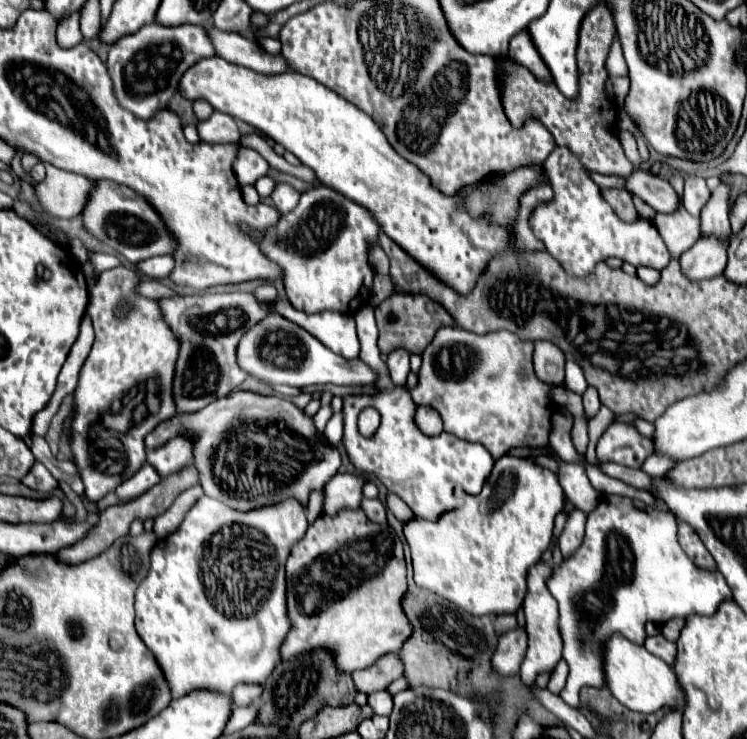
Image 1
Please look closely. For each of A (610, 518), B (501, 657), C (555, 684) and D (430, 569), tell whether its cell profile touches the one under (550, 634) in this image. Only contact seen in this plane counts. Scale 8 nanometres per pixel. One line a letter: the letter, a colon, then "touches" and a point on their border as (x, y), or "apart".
A: touches (558, 611)
B: touches (526, 651)
C: touches (556, 664)
D: touches (527, 583)

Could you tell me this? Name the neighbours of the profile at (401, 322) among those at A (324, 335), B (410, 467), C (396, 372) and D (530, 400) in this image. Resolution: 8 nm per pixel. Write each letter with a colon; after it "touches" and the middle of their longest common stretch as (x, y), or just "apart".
A: apart
B: touches (377, 331)
C: touches (400, 348)
D: touches (434, 334)

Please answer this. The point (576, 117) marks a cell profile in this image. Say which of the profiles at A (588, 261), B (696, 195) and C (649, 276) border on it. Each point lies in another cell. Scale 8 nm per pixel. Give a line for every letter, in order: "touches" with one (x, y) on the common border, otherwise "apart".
A: touches (575, 156)
B: apart
C: apart

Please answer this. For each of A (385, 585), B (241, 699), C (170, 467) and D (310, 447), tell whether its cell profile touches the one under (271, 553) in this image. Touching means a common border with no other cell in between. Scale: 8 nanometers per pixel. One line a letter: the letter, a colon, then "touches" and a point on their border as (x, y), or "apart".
A: touches (285, 593)
B: touches (244, 683)
C: apart
D: touches (253, 509)

